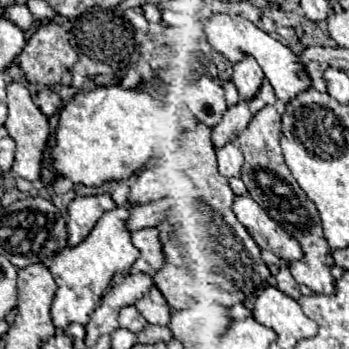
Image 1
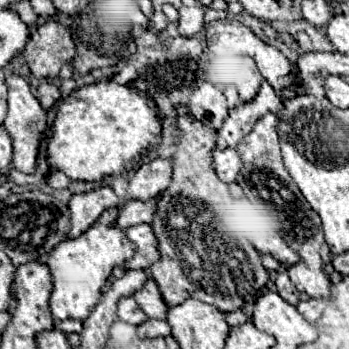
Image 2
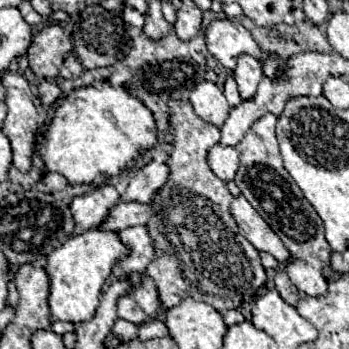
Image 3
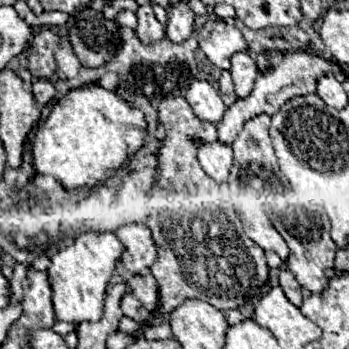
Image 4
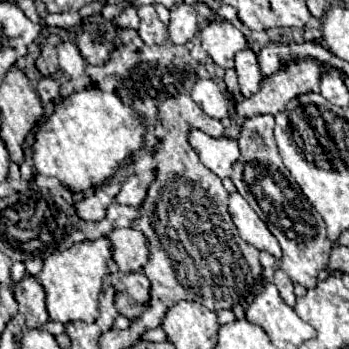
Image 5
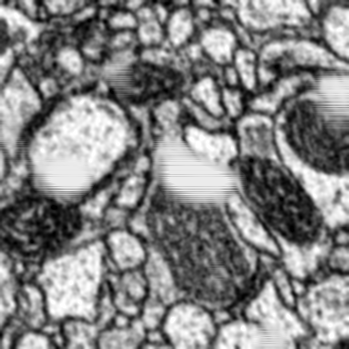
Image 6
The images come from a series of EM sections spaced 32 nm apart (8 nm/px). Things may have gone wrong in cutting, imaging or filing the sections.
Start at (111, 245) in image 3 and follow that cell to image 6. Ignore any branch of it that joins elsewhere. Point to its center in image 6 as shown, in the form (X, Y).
(71, 281)

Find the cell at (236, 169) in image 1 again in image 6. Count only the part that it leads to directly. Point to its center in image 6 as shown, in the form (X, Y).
(217, 151)

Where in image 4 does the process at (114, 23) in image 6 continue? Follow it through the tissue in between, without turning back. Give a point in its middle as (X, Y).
(126, 19)

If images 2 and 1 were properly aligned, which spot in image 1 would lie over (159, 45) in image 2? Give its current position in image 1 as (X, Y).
(161, 51)

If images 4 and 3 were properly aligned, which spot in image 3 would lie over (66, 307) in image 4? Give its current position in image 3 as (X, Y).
(61, 307)

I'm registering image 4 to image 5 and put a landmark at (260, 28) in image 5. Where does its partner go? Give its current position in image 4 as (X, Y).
(255, 28)

